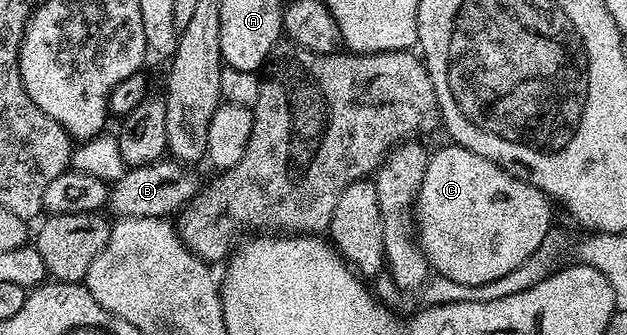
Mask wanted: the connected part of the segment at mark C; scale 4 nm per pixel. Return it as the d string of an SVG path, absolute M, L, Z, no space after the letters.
M457 145L449 146L440 148L438 152L435 150L431 154L424 173L424 181L420 185L418 196L414 199L412 227L416 232L416 242L418 248L424 253L426 262L429 263L433 274L448 277L448 281L460 281L460 285L488 285L492 281L504 277L504 273L512 273L512 269L518 267L524 261L528 261L528 257L532 257L532 253L536 253L536 249L540 249L544 237L549 235L552 230L550 222L554 219L555 208L552 206L552 200L544 192L528 185L523 179L508 174L504 169L500 169L500 165L488 161L488 157L480 157L480 153L472 153Z

